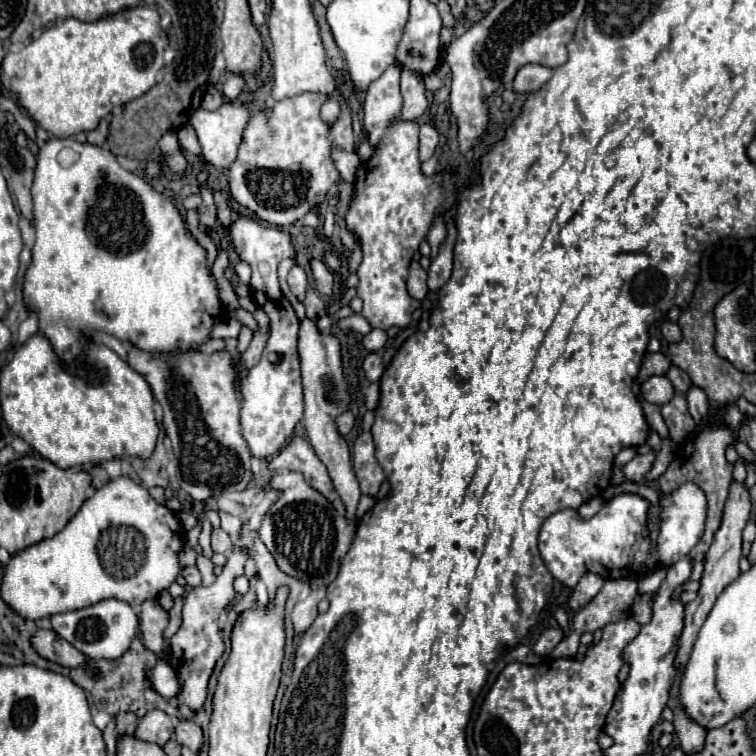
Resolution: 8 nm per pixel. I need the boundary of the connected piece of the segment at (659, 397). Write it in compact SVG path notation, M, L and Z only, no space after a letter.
M656 375L656 377L650 377L642 383L640 393L646 401L656 403L656 405L664 405L666 401L670 401L670 397L674 397L674 385L666 375Z

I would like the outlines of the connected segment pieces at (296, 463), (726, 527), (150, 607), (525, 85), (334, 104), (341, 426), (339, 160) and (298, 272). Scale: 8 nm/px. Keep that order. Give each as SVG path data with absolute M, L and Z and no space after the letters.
M294 437L280 453L278 457L274 457L270 461L270 469L278 471L278 469L290 469L290 471L300 471L304 473L306 481L318 489L342 515L346 513L342 499L338 497L332 479L326 471L326 465L322 465L322 461L316 457L314 449L310 447L310 443L302 437Z
M732 481L730 485L730 495L728 495L728 501L726 501L726 507L724 507L724 519L722 519L722 525L712 541L712 547L706 555L706 561L704 561L704 575L702 575L702 587L698 591L698 597L694 601L690 601L686 605L686 617L684 617L684 631L682 631L682 637L680 637L680 647L678 647L678 655L676 655L676 665L682 669L682 665L688 661L688 655L692 651L692 645L698 637L698 631L700 627L704 625L704 621L708 619L718 595L734 581L738 579L740 575L740 569L738 569L738 561L742 557L740 553L740 547L742 547L742 529L746 527L748 523L748 517L750 517L750 491L744 483L740 481Z
M146 599L140 605L142 643L146 649L150 649L156 655L160 655L164 651L166 625L168 625L168 611L156 599Z
M526 65L522 67L516 77L514 77L514 91L516 93L534 93L538 91L544 83L548 83L552 77L552 71L540 65Z
M330 97L330 101L326 101L326 103L322 105L322 119L324 119L326 123L332 123L332 121L338 117L338 113L340 113L340 105L338 105L338 101L334 101L334 99Z
M352 413L340 415L338 421L336 421L336 425L338 425L338 431L340 431L342 435L348 435L348 433L352 431L352 427L354 427L354 415L352 415Z
M334 149L332 157L334 157L334 163L336 163L336 169L340 171L340 177L342 177L346 183L354 185L354 181L356 181L356 171L358 171L358 167L360 167L358 155L356 155L354 151L352 151L352 153L346 153L346 151Z
M294 265L294 267L290 269L290 273L288 273L288 285L290 285L292 293L294 293L300 301L304 301L306 287L308 287L308 275L306 275L306 271L304 271L302 267Z

